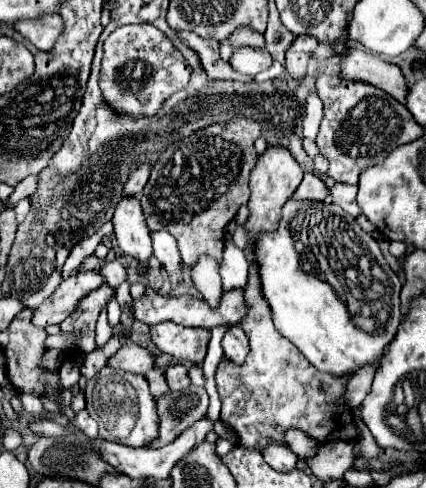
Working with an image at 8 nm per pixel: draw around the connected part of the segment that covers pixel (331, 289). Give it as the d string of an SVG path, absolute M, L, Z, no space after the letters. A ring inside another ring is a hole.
M288 199L286 205L282 207L282 219L276 231L266 231L260 233L254 241L252 241L252 253L254 253L254 263L258 265L258 277L260 277L260 285L262 285L262 297L266 299L266 303L270 305L272 311L272 319L276 329L288 337L300 351L302 355L318 369L318 371L326 371L332 375L344 375L348 371L356 371L360 369L364 363L374 361L378 355L384 353L384 347L394 339L398 325L400 325L400 289L402 283L396 277L396 273L392 271L392 267L386 263L378 243L372 239L372 235L368 235L358 223L356 219L346 213L344 209L340 209L334 203L324 203L324 201L298 201L298 199Z

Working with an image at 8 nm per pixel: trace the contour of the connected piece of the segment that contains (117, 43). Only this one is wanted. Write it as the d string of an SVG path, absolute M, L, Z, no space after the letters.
M122 25L116 27L104 41L98 85L106 105L120 115L128 115L130 119L154 117L170 95L188 87L190 77L192 67L184 55L154 25Z

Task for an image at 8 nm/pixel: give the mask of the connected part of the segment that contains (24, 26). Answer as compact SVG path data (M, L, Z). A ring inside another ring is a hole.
M44 15L44 19L14 23L14 29L26 39L30 39L38 49L48 51L54 47L54 43L62 35L64 21L60 15Z

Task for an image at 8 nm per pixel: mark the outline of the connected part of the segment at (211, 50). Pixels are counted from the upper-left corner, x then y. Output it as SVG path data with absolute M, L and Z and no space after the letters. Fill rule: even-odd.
M178 33L202 59L204 69L208 71L208 75L212 79L230 79L230 81L252 81L252 75L242 75L238 73L230 63L222 61L220 51L218 51L218 41L210 41L210 39L200 39L198 35L188 33Z

